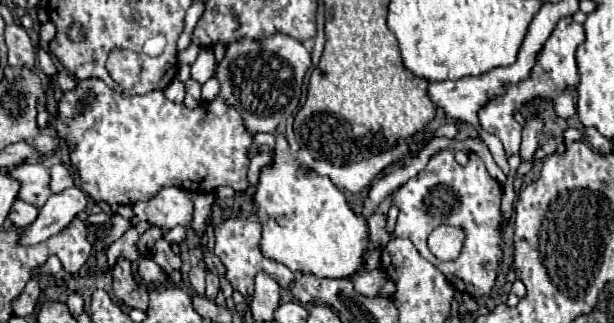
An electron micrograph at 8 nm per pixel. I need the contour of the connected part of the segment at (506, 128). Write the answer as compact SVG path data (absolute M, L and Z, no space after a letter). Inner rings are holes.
M501 98L497 102L491 100L479 112L481 128L485 128L489 134L495 134L503 142L507 156L519 152L521 146L521 124L515 122L513 112L525 100L531 98Z

